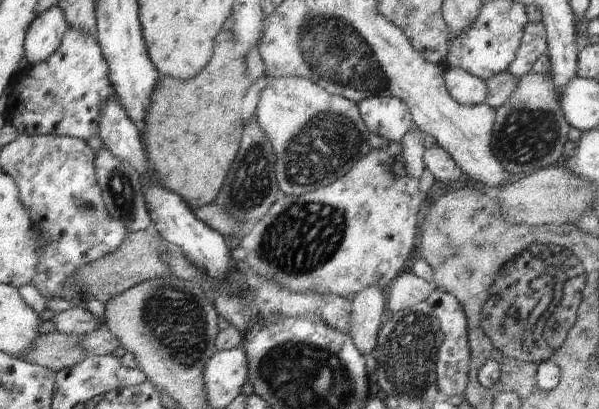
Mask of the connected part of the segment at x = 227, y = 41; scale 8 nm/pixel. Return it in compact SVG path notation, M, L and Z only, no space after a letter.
M221 30L215 37L214 54L207 68L189 81L161 76L159 89L157 93L153 93L153 107L149 111L149 125L147 125L151 137L143 137L147 143L144 145L147 147L147 155L155 167L153 171L157 171L159 175L161 185L178 193L193 210L217 201L229 170L241 149L241 135L243 135L241 109L247 89L251 87L245 74L247 69L245 59L246 56L237 50L233 31Z

